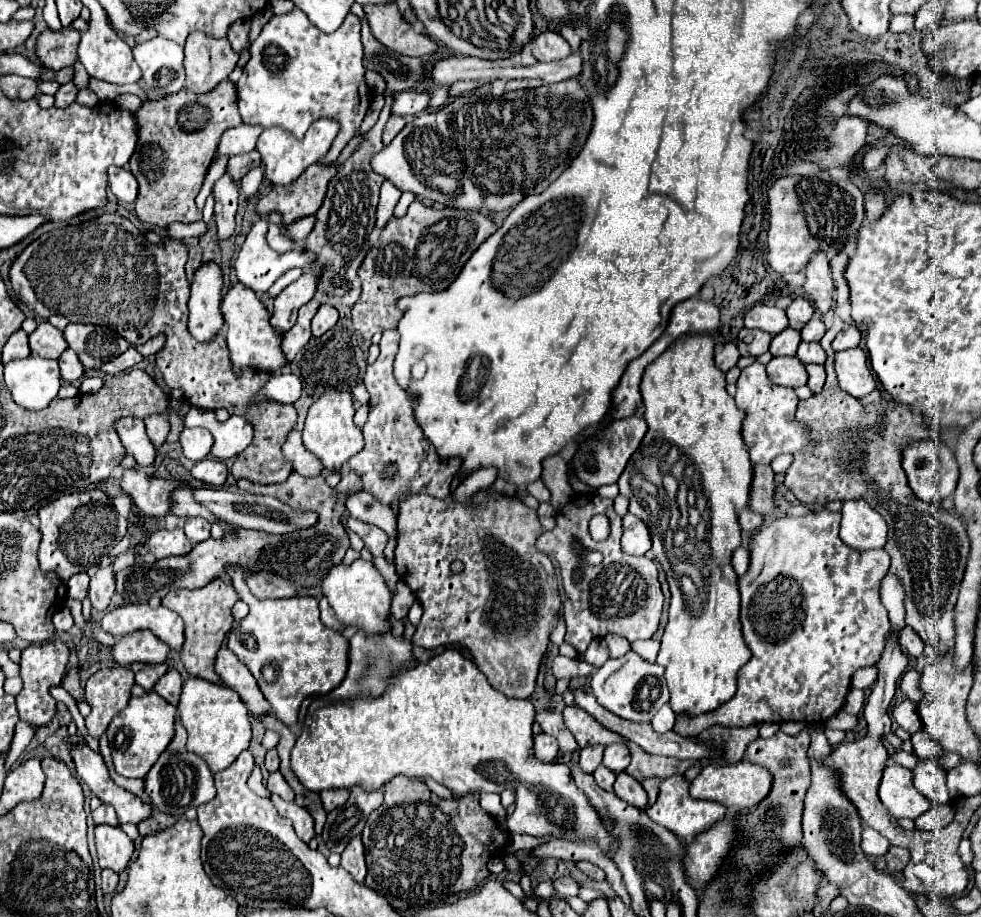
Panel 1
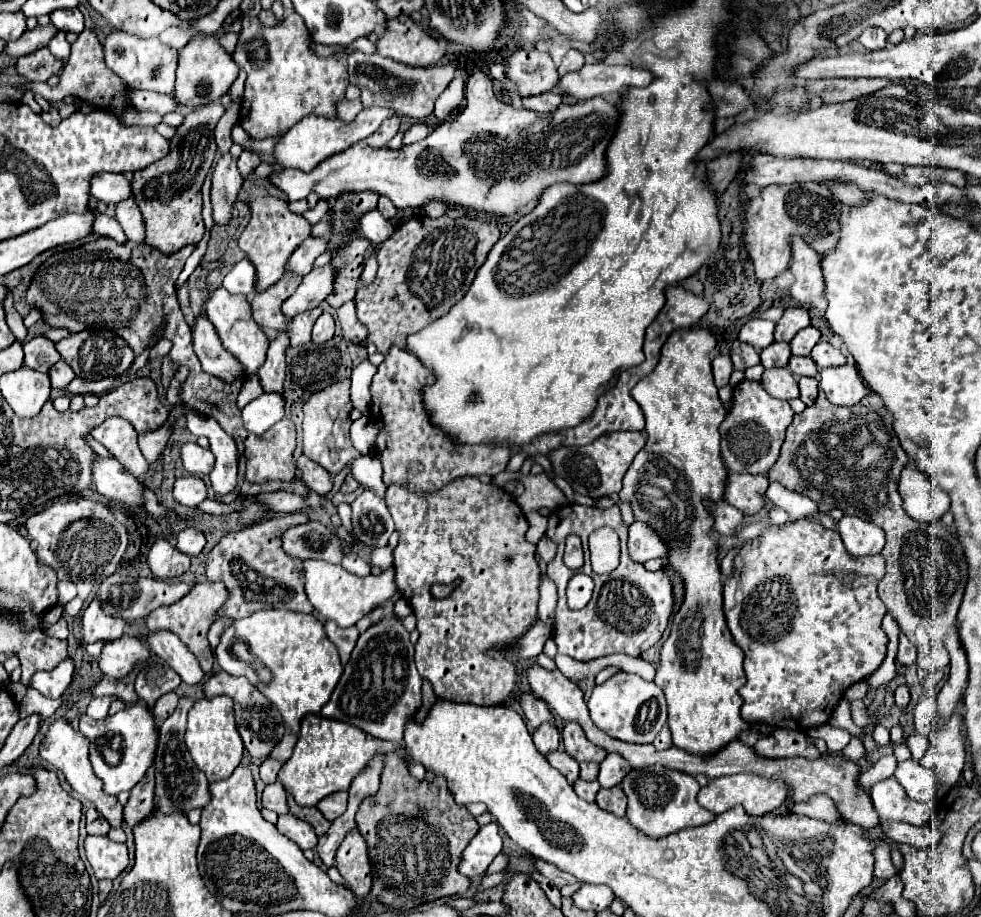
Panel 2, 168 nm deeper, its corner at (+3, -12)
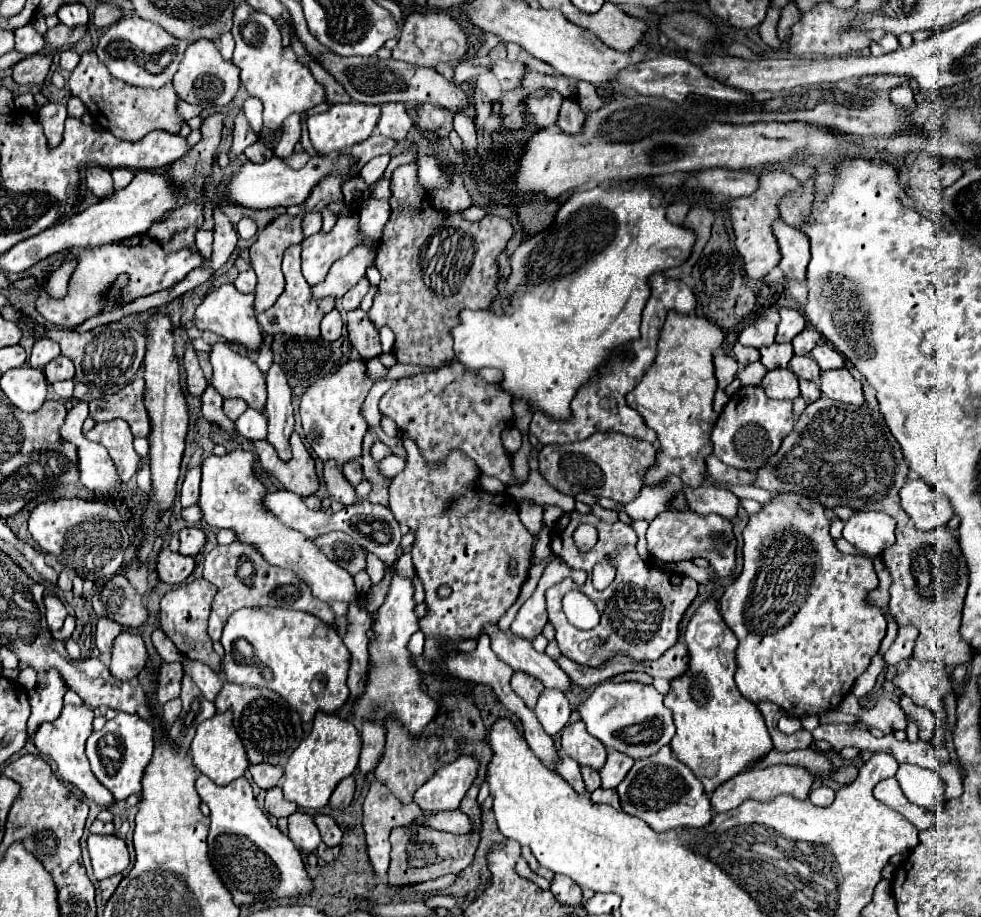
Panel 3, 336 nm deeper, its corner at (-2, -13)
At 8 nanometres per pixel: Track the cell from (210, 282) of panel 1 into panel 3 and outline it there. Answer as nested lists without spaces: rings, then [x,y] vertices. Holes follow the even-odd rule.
[[[217,343],[211,351],[211,365],[213,387],[221,393],[223,399],[239,397],[251,409],[265,411],[265,375],[251,361],[251,357],[241,355],[223,343]]]

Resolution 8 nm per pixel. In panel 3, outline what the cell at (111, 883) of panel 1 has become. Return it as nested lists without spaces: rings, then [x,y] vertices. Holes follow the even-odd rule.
[[[113,875],[113,877],[107,877],[107,879],[99,881],[101,891],[103,891],[103,901],[109,901],[109,897],[113,895],[113,891],[117,889],[117,885],[119,885],[121,877],[123,877],[123,875]]]

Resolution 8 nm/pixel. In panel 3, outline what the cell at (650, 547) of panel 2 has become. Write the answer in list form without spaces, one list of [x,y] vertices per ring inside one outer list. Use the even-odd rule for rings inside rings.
[[[665,511],[657,515],[647,529],[647,551],[661,561],[679,563],[695,557],[709,561],[717,577],[725,579],[735,571],[735,535],[729,519],[721,515],[699,515],[693,511]]]

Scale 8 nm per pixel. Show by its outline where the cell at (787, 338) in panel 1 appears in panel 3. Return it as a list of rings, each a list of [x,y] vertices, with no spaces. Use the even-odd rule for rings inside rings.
[[[773,343],[769,347],[759,349],[761,353],[761,363],[767,369],[777,369],[777,367],[787,367],[791,357],[793,357],[793,347],[791,343]]]

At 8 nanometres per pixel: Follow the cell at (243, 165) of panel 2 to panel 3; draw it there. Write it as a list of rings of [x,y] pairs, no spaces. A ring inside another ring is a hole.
[[[257,141],[257,143],[253,143],[251,147],[245,149],[245,157],[253,163],[263,163],[263,159],[271,159],[271,155],[273,155],[273,151],[261,141]]]

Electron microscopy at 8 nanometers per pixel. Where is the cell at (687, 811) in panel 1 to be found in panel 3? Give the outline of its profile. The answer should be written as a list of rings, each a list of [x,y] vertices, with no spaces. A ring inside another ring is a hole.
[[[663,747],[663,751],[659,751],[657,755],[651,755],[647,759],[635,761],[635,765],[627,773],[627,777],[619,783],[617,793],[619,793],[619,799],[621,799],[623,811],[627,815],[635,815],[635,817],[643,819],[657,833],[659,831],[667,831],[667,829],[675,829],[675,827],[705,827],[711,821],[711,817],[713,817],[711,815],[709,795],[703,791],[703,785],[691,775],[691,769],[683,767],[683,763],[679,763],[671,755],[671,747]]]

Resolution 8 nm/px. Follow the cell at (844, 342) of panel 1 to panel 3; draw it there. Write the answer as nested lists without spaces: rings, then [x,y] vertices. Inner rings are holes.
[[[819,343],[813,351],[811,351],[813,359],[817,361],[817,365],[827,371],[827,369],[839,369],[839,367],[845,367],[845,359],[839,351],[835,351],[831,345],[827,343]]]

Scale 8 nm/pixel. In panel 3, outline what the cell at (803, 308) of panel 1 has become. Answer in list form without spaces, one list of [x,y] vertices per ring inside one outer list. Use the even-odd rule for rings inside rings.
[[[779,309],[779,315],[781,315],[781,321],[777,327],[777,337],[775,337],[777,343],[787,343],[805,329],[805,317],[799,311]]]

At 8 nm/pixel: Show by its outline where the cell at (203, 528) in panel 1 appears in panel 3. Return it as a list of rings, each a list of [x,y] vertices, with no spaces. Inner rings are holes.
[[[185,527],[179,531],[179,541],[181,541],[179,553],[195,557],[205,545],[205,533],[199,527]]]

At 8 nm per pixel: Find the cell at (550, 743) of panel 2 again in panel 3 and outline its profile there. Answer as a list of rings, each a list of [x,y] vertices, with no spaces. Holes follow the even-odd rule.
[[[543,689],[539,695],[539,701],[535,705],[535,715],[547,735],[559,733],[571,715],[571,705],[569,699],[563,691],[559,689]]]

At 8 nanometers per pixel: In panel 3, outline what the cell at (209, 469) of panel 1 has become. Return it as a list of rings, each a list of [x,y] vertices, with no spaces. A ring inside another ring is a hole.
[[[193,467],[187,471],[183,487],[181,487],[181,505],[195,505],[199,499],[199,483],[201,483],[201,467]]]

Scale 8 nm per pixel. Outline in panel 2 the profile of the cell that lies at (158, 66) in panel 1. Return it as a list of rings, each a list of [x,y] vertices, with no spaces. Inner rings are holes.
[[[110,32],[106,38],[106,44],[104,44],[104,54],[106,54],[106,66],[112,72],[116,72],[128,86],[174,96],[178,52],[170,46],[164,46],[158,38],[140,40],[140,38],[134,38],[130,34]]]

